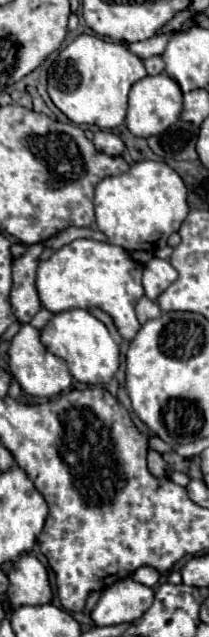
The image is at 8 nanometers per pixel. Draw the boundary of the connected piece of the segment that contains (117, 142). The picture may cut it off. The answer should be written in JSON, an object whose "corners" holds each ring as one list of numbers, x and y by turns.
{"corners":[[96,131,94,145,98,151,102,151,106,155,122,155,122,151,124,151,122,139,118,135,114,135,112,131]]}

